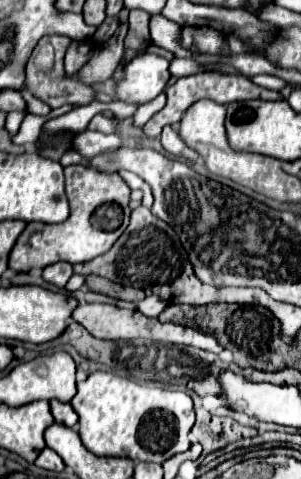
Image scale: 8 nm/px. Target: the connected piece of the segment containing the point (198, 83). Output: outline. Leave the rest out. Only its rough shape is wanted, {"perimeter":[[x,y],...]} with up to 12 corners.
{"perimeter":[[218,72],[180,78],[166,90],[166,106],[146,122],[148,138],[180,122],[194,102],[280,100],[246,76]]}

